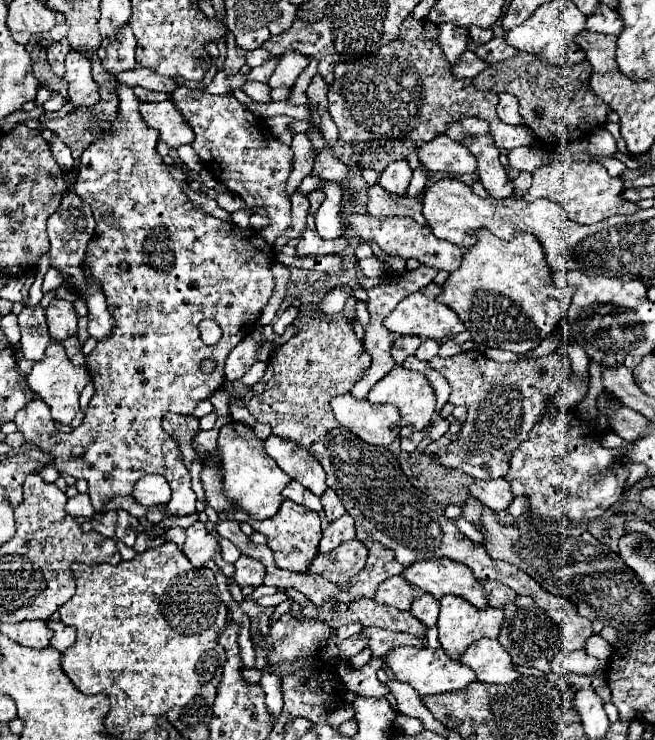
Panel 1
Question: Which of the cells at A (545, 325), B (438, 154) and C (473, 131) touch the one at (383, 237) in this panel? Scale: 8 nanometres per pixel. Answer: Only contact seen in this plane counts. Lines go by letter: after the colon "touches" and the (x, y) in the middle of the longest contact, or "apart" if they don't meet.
A: touches (460, 264)
B: apart
C: apart

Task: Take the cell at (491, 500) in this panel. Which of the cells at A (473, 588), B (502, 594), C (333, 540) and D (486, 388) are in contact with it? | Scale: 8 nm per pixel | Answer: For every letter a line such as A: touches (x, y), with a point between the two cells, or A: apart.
A: apart
B: apart
C: apart
D: touches (489, 479)

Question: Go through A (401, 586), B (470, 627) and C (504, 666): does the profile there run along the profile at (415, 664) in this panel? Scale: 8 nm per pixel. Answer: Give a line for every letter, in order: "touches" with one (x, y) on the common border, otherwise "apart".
A: apart
B: touches (449, 655)
C: touches (469, 668)

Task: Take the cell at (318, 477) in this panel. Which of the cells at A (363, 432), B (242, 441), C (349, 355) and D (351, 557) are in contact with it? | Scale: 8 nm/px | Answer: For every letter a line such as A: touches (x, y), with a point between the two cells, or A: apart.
A: apart
B: touches (276, 462)
C: touches (308, 451)
D: apart

